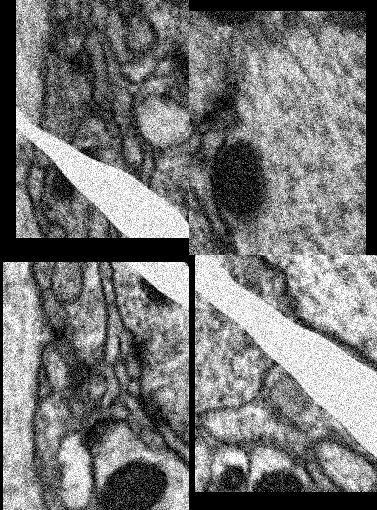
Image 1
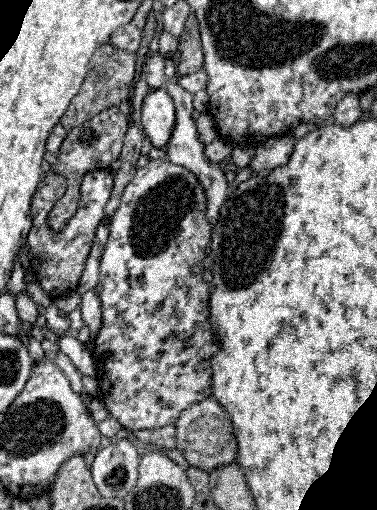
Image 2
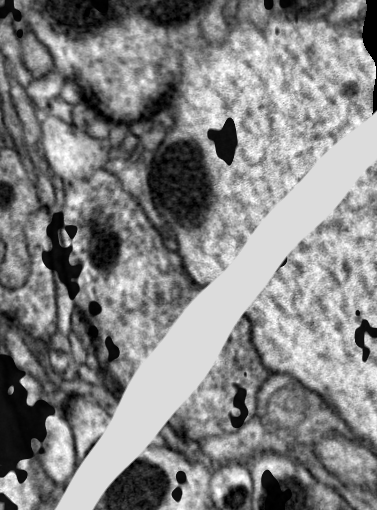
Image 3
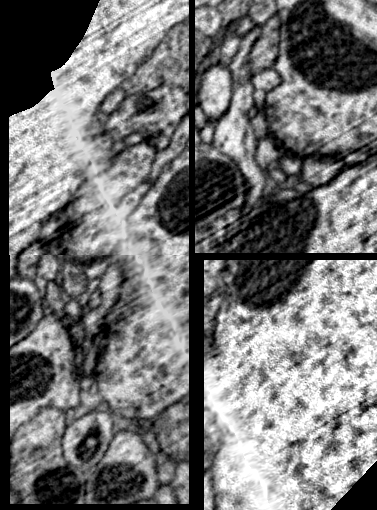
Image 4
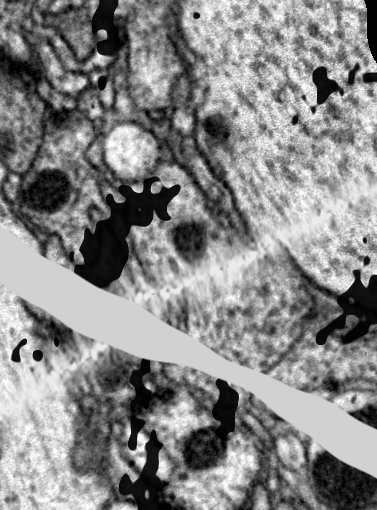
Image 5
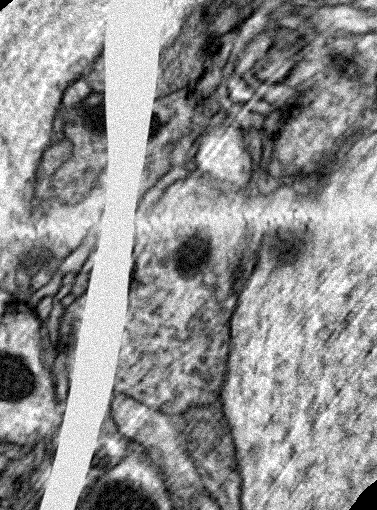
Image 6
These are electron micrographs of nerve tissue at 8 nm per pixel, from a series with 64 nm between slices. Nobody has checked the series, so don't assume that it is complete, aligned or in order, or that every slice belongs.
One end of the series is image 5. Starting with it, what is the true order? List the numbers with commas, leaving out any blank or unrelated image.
5, 6, 1, 3, 2, 4

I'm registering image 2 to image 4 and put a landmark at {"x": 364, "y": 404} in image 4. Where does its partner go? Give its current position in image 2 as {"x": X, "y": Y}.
{"x": 374, "y": 359}

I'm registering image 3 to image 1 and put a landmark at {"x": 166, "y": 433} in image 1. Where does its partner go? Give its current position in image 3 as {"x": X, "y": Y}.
{"x": 167, "y": 435}

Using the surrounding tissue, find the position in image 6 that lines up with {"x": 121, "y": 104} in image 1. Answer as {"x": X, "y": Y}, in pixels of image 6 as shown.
{"x": 208, "y": 106}

